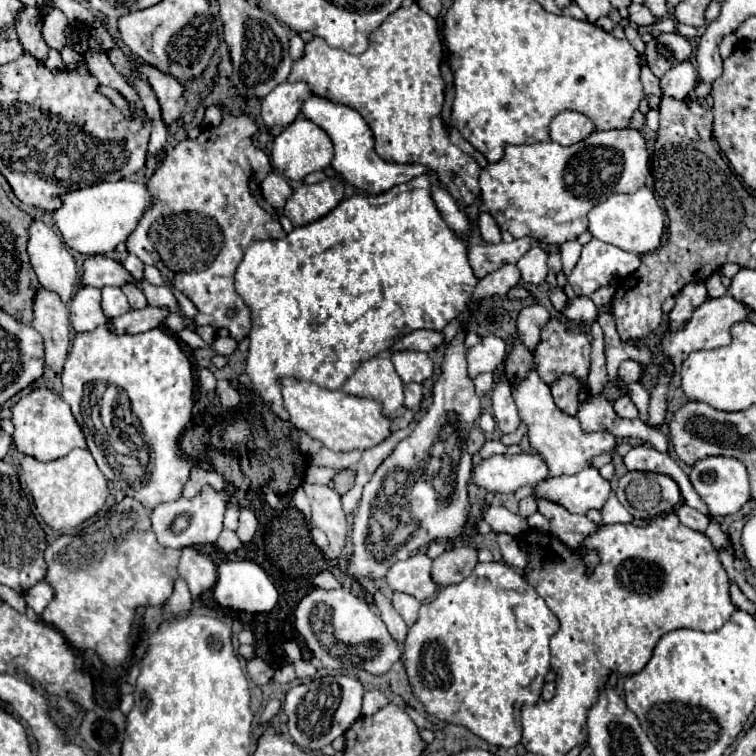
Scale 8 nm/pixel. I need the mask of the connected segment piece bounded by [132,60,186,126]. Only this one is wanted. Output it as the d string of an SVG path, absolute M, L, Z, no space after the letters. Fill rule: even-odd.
M132 60L132 64L134 64L134 70L138 74L142 74L148 80L150 88L154 90L154 94L156 94L156 98L160 102L162 122L166 126L174 124L180 118L180 114L182 114L182 110L186 106L186 98L184 98L186 88L174 76L164 74L158 68L152 68L152 66L142 64L138 60Z

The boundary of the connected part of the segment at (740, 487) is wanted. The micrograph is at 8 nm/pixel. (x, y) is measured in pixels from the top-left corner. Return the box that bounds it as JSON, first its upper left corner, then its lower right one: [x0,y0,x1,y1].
[690,456,752,516]

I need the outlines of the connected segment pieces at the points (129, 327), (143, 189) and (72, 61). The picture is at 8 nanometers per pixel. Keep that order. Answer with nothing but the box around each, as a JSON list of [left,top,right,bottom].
[[112,306,168,334],[52,180,154,256],[60,46,82,70]]

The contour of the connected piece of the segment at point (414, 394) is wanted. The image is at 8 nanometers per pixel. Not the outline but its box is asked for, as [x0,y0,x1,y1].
[404,382,422,410]

